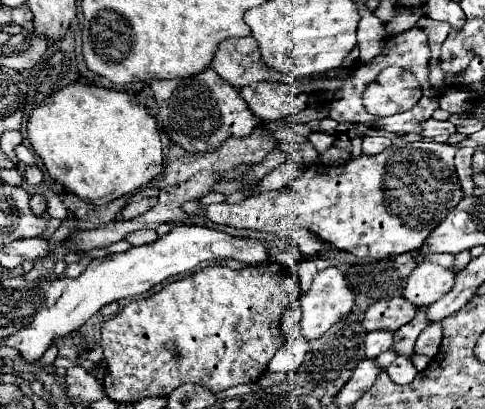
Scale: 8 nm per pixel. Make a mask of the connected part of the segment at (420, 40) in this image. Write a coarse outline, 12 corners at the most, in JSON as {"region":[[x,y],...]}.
{"region":[[420,29],[390,37],[384,51],[358,71],[368,81],[388,65],[428,81],[430,45]]}

